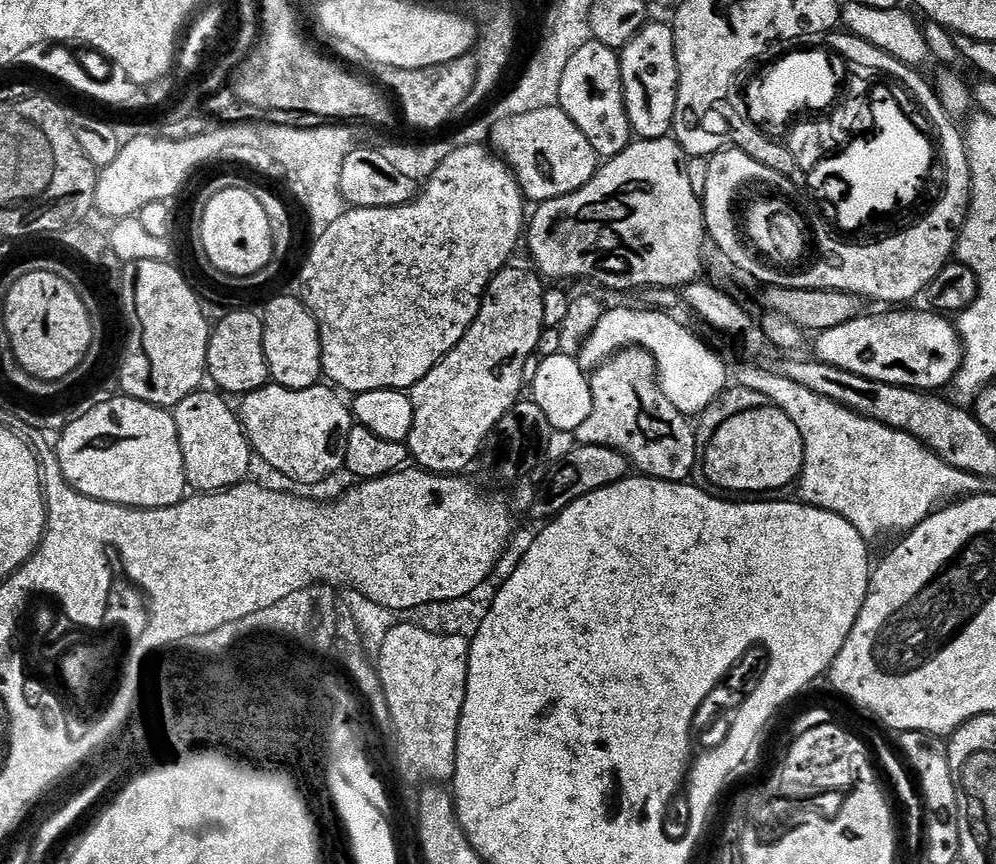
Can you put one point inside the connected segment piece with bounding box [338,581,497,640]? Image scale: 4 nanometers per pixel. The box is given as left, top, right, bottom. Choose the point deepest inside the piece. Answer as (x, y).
(463, 617)

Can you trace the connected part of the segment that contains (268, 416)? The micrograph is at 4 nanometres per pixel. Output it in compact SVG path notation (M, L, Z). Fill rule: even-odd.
M269 382L266 387L254 390L243 397L241 404L244 405L239 405L238 408L238 415L253 453L265 459L274 470L281 471L305 486L322 482L344 468L346 442L350 438L350 430L354 427L352 409L346 400L344 404L345 397L335 387L324 387L323 383L319 383L306 390L290 390L275 382Z

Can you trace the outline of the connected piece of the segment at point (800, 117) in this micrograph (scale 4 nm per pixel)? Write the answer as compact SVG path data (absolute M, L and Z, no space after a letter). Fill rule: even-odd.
M831 50L824 52L788 52L760 81L756 88L764 96L772 96L768 108L772 112L796 112L792 114L790 124L805 124L810 114L826 108L830 102L838 102L840 90L850 76L850 60L843 54Z

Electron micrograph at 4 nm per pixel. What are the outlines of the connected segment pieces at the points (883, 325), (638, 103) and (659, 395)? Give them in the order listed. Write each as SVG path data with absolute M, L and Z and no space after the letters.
M880 310L877 316L865 314L845 322L843 326L834 326L830 330L819 333L815 337L815 359L823 364L838 366L842 370L850 370L854 374L862 374L862 378L870 378L874 382L886 382L903 388L917 390L940 390L953 383L958 370L964 361L964 343L960 341L960 333L956 325L947 315L935 310L928 312L904 312L908 310Z
M650 22L619 53L622 86L633 133L641 140L662 140L672 132L678 98L674 34L667 23Z
M638 347L625 348L593 371L590 379L592 381L592 409L590 418L586 418L582 426L578 426L575 433L576 444L610 446L622 453L637 473L653 480L684 482L691 477L688 475L695 468L697 471L698 449L693 421L676 410L673 403L666 398L657 380L656 362L651 353Z

